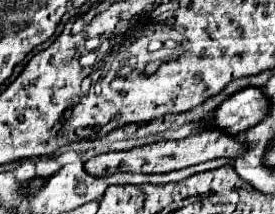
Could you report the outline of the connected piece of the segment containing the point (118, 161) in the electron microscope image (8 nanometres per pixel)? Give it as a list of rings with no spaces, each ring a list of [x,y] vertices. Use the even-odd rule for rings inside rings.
[[[203,130],[197,134],[191,134],[183,140],[161,140],[149,146],[139,146],[127,152],[109,152],[109,154],[101,154],[95,156],[91,160],[85,162],[85,170],[87,174],[93,176],[109,176],[115,172],[171,172],[171,170],[179,170],[179,168],[187,168],[199,162],[207,162],[219,156],[227,156],[233,158],[237,154],[241,154],[243,144],[237,142],[233,136],[227,136],[219,130]]]

